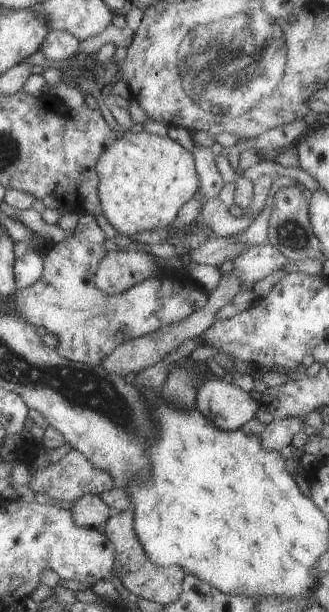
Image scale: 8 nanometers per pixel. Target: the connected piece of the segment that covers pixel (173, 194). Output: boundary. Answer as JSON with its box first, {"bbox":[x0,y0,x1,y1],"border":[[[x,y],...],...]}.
{"bbox":[96,131,199,236],"border":[[[146,131],[119,135],[100,154],[96,171],[102,213],[118,233],[128,236],[171,225],[182,205],[192,199],[199,187],[193,153],[168,136]]]}

